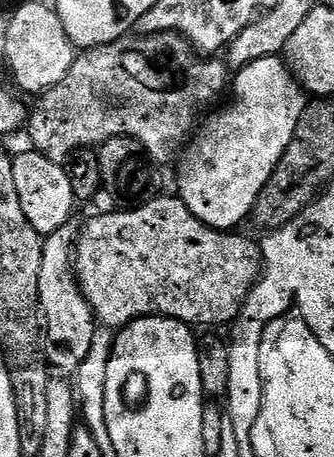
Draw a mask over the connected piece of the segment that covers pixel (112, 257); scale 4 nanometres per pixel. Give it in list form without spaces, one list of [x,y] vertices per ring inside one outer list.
[[[158,196],[150,202],[144,202],[142,206],[132,208],[121,208],[118,214],[101,214],[98,218],[93,218],[86,224],[85,228],[80,231],[75,251],[75,267],[77,280],[80,282],[81,289],[93,310],[94,319],[102,326],[113,326],[120,328],[128,326],[137,318],[147,318],[150,316],[160,316],[163,318],[174,318],[180,322],[189,323],[190,327],[197,326],[221,326],[232,324],[237,321],[241,315],[243,304],[247,296],[256,286],[258,278],[261,277],[261,248],[256,241],[252,242],[249,238],[244,238],[241,232],[226,232],[224,230],[212,230],[207,224],[203,224],[197,217],[192,214],[180,197],[165,198]]]

